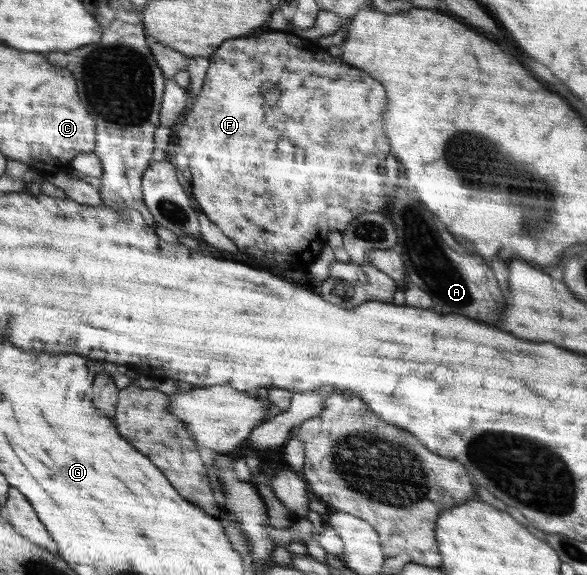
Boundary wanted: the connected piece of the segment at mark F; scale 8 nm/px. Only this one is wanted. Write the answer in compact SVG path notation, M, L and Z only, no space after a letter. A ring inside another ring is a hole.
M264 31L254 37L240 37L225 40L209 58L209 67L205 75L200 94L194 97L188 114L184 116L185 123L178 125L175 132L178 135L178 146L190 160L192 172L192 192L198 200L202 212L222 232L238 246L240 252L254 256L256 260L273 260L270 264L290 264L289 268L308 268L327 246L328 232L338 230L343 232L357 216L365 212L387 212L386 206L390 198L384 194L384 162L390 154L388 138L382 130L382 110L386 108L386 94L378 80L370 78L364 70L358 70L342 60L341 56L332 56L326 47L319 42L303 39L291 31Z

